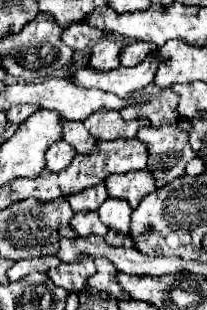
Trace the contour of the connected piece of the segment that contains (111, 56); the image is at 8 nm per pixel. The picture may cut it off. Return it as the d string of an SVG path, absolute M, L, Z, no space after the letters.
M118 34L118 39L106 36L106 38L98 40L94 50L92 50L90 66L92 68L100 68L104 72L118 68L120 66L118 52L122 52L122 48L124 48L124 42L120 42L120 34Z

